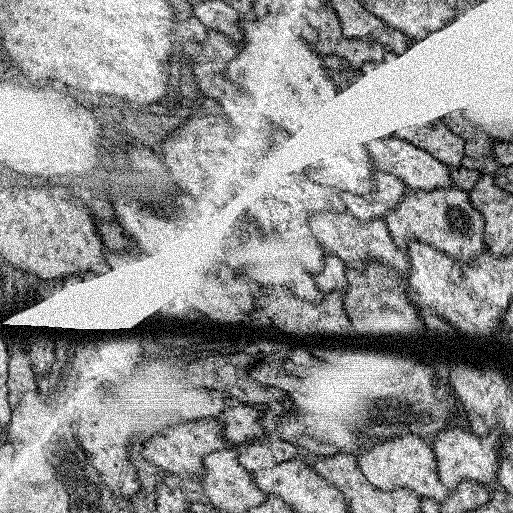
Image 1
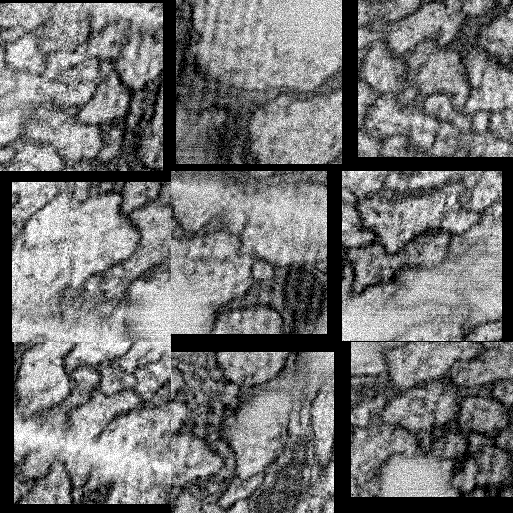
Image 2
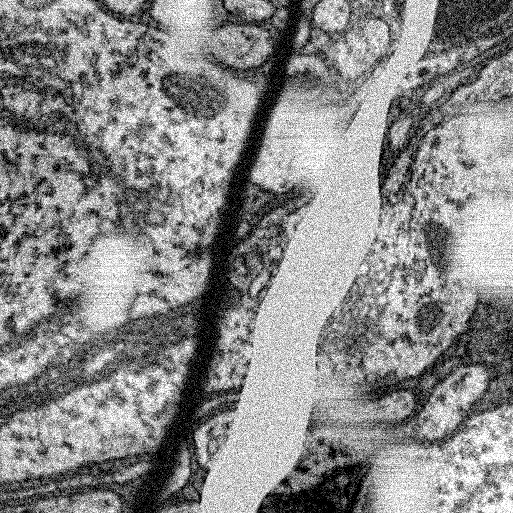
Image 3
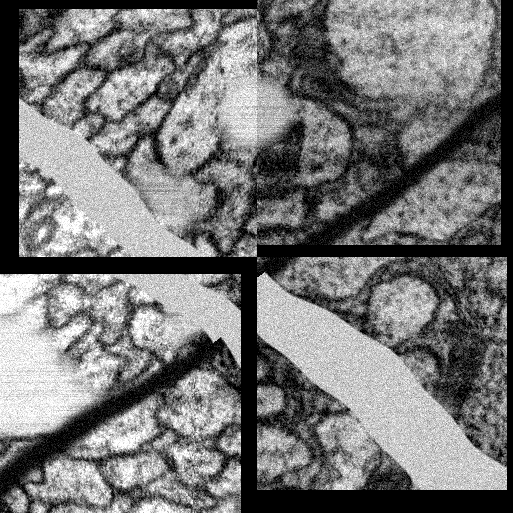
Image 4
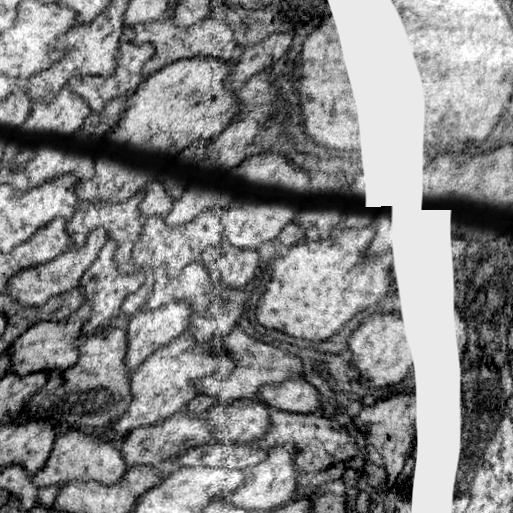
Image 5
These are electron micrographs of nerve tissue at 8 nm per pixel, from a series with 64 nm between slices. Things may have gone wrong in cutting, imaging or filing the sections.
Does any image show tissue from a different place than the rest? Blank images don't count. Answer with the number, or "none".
3

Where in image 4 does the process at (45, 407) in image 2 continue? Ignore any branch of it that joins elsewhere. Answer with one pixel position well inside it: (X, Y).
(42, 71)

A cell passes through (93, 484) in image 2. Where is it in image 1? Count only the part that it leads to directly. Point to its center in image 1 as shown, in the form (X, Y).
(445, 218)

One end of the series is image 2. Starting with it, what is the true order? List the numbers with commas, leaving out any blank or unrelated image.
2, 1, 5, 4

